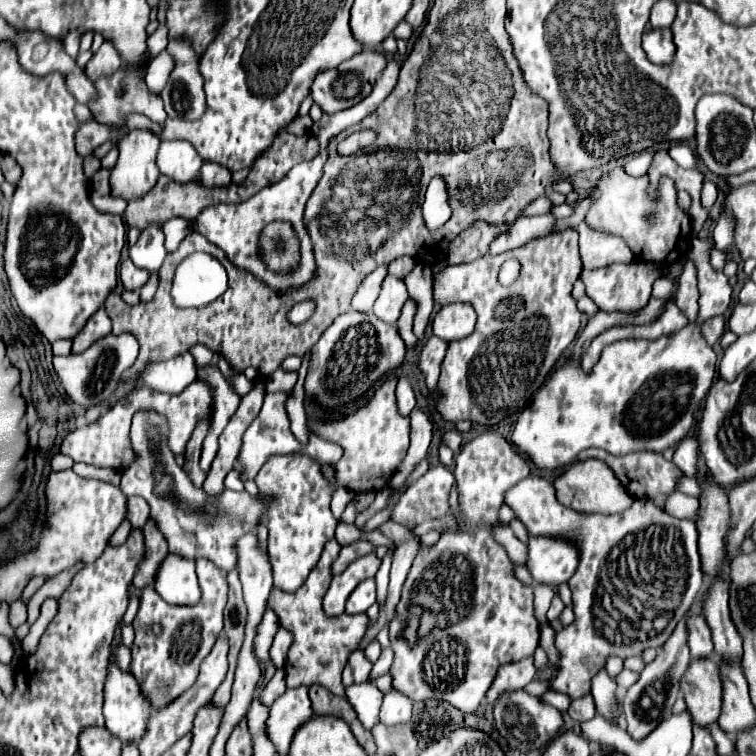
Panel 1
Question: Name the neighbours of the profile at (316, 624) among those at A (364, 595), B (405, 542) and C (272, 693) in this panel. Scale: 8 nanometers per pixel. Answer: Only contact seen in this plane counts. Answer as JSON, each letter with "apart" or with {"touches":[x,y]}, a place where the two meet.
{"A":{"touches":[354,614]},"B":{"touches":[360,639]},"C":{"touches":[285,678]}}

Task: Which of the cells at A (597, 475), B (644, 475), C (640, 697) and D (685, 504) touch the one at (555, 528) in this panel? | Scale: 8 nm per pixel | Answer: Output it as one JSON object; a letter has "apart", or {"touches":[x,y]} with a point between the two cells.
{"A":{"touches":[583,512]},"B":{"touches":[648,500]},"C":{"touches":[672,632]},"D":{"touches":[674,515]}}

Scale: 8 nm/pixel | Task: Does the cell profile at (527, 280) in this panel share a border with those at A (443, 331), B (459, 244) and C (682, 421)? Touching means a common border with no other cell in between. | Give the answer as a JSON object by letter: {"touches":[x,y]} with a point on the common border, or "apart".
{"A":{"touches":[475,315]},"B":{"touches":[467,262]},"C":{"touches":[533,396]}}

